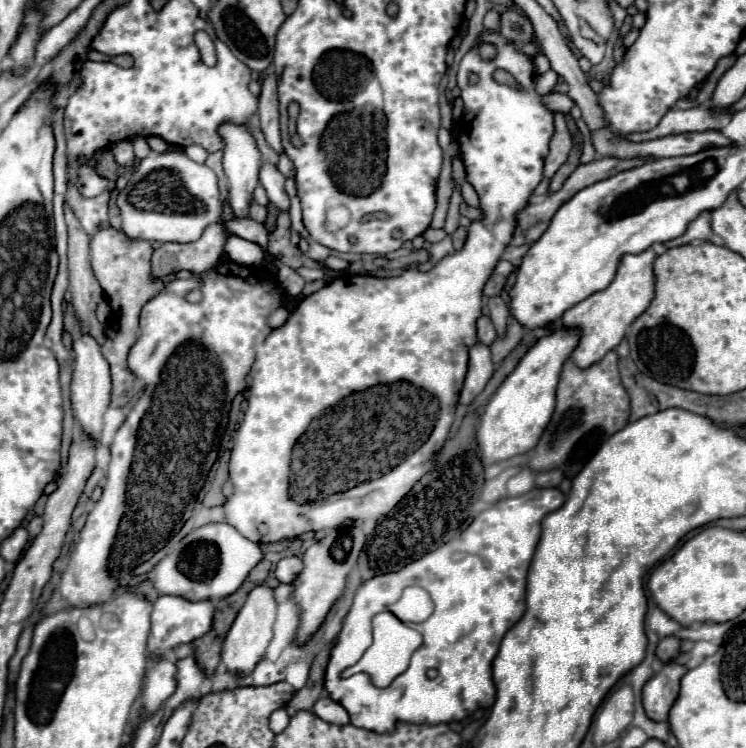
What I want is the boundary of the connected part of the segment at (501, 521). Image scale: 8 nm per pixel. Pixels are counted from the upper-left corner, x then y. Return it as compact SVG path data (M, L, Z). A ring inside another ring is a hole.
M535 488L517 498L503 498L483 510L453 542L411 562L405 570L379 574L359 586L353 606L343 620L337 644L331 650L325 674L329 696L345 706L353 726L373 732L393 732L399 722L457 722L479 708L493 706L495 686L491 662L505 632L525 612L527 572L541 536L541 520L563 502L565 496L559 488ZM407 586L429 590L435 606L425 622L413 624L423 634L423 644L411 656L409 668L387 688L377 688L369 678L341 678L341 672L357 664L371 646L373 616L387 610L387 604L397 602Z

